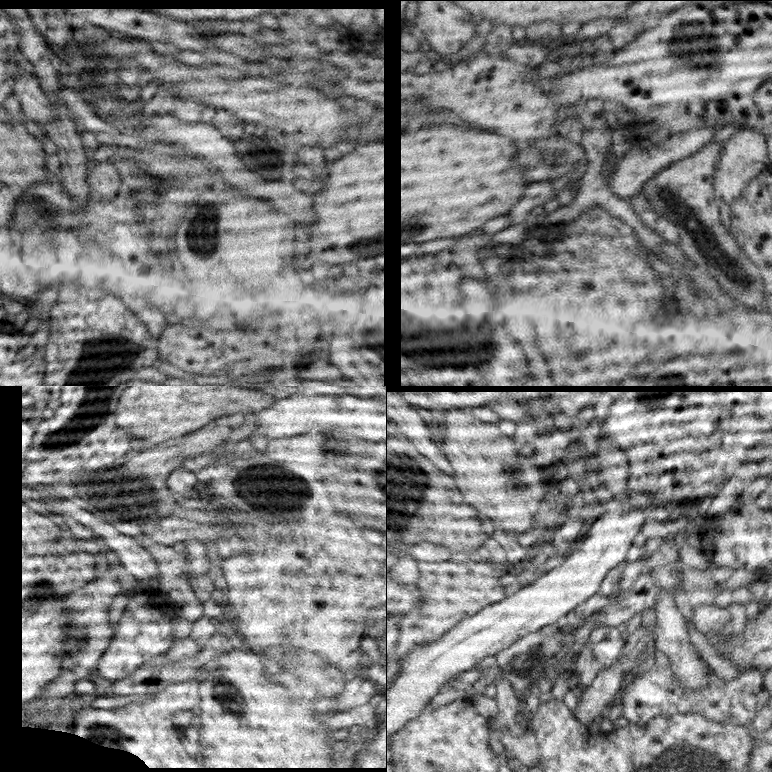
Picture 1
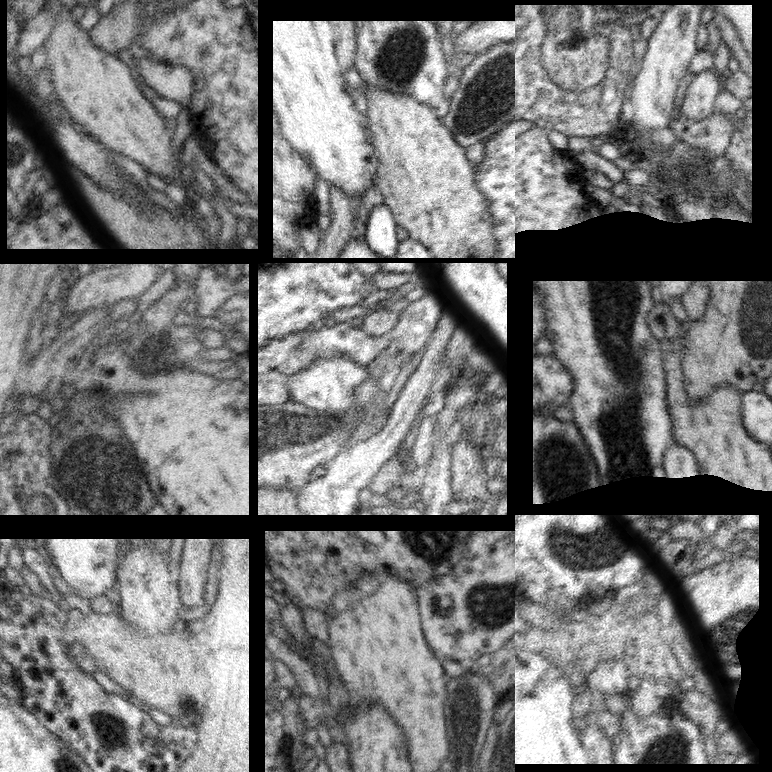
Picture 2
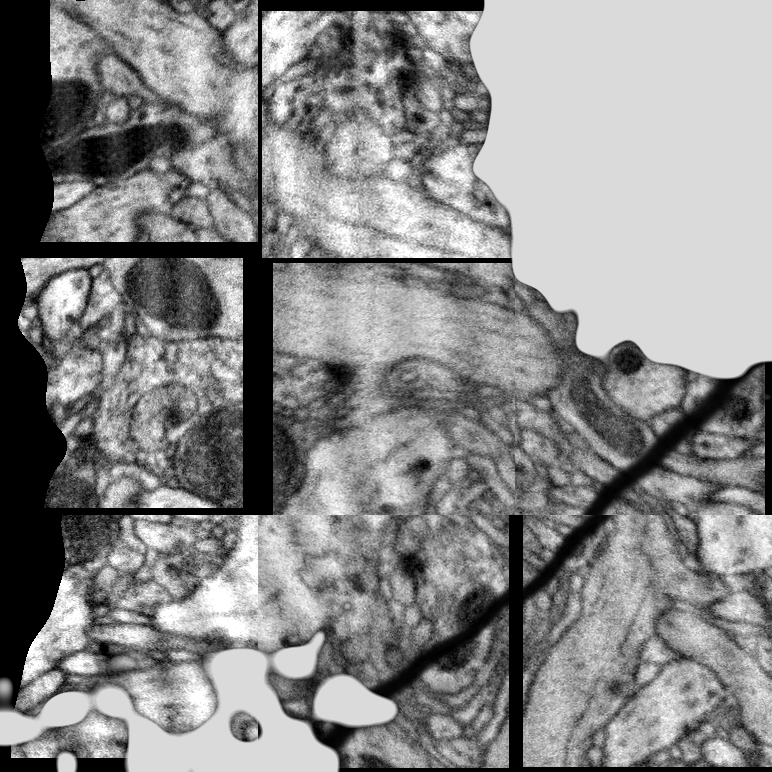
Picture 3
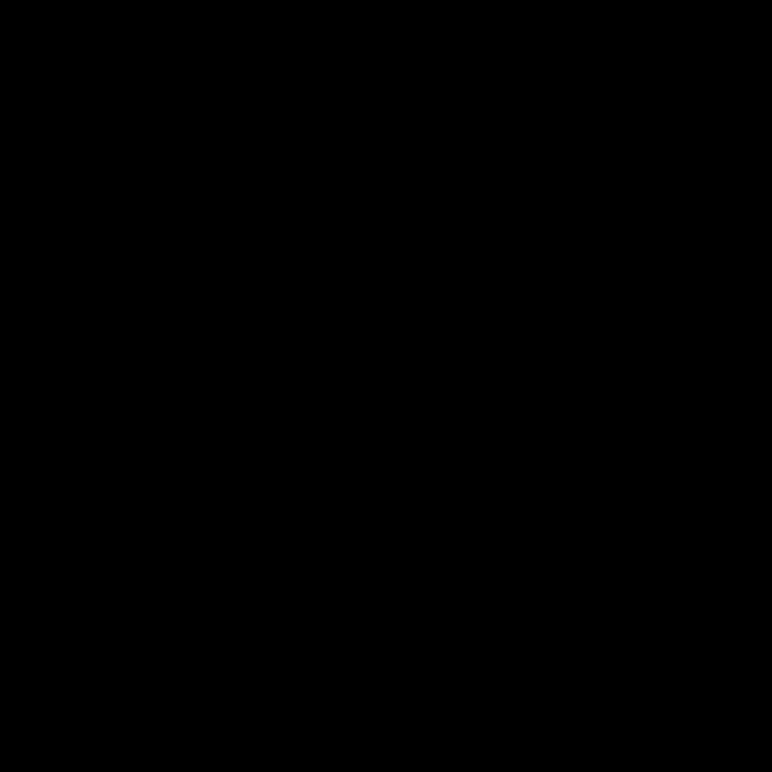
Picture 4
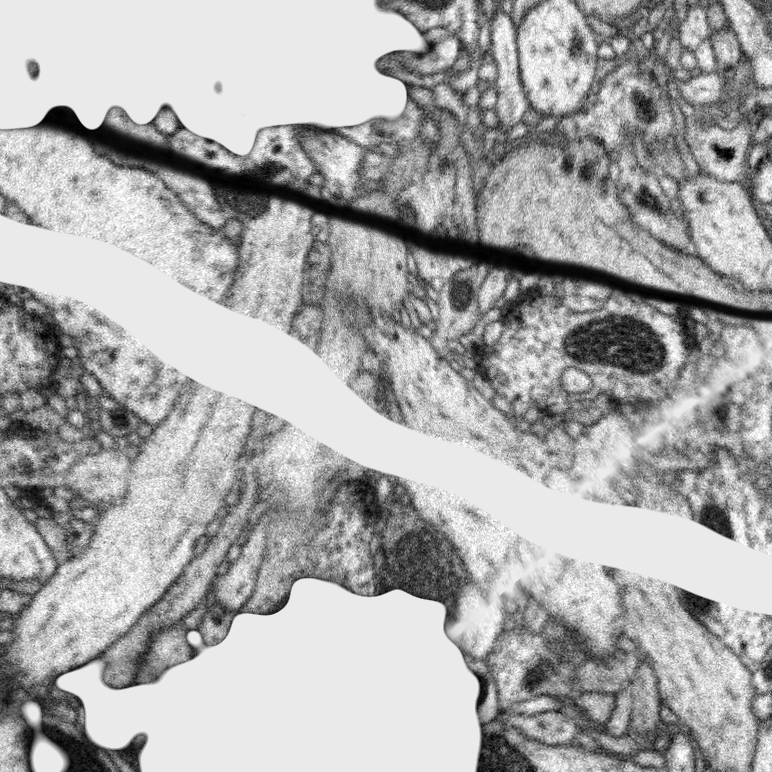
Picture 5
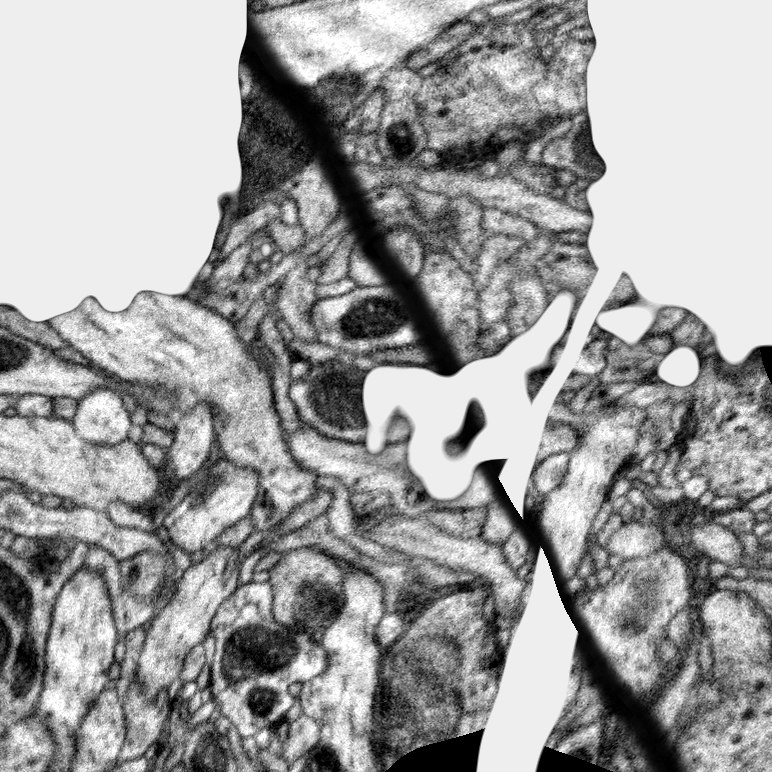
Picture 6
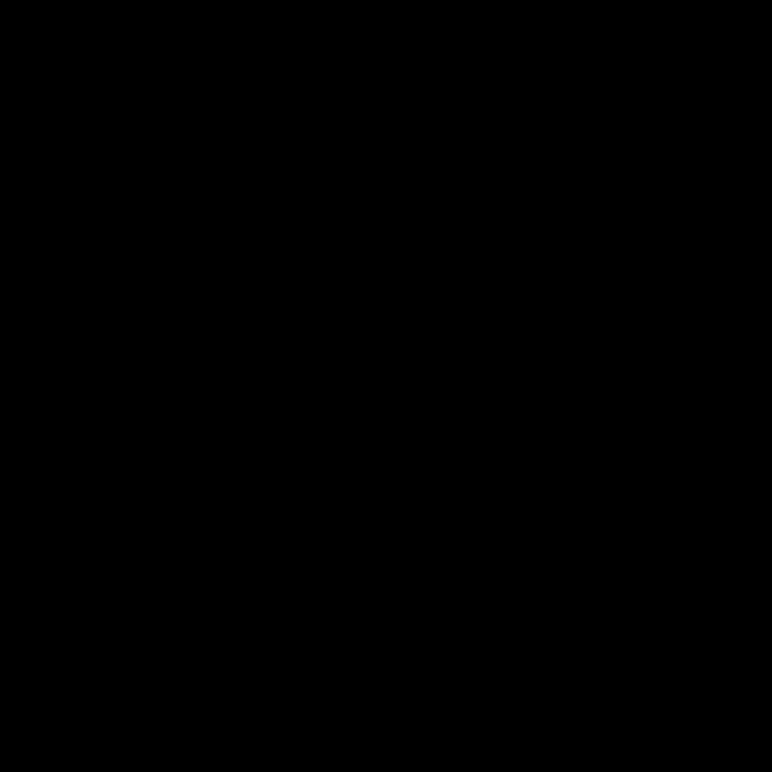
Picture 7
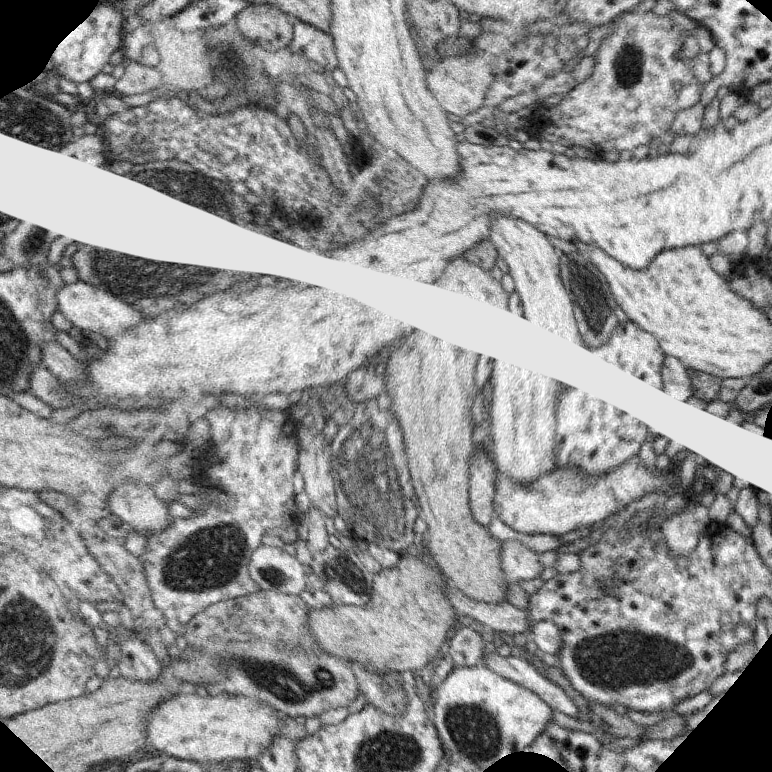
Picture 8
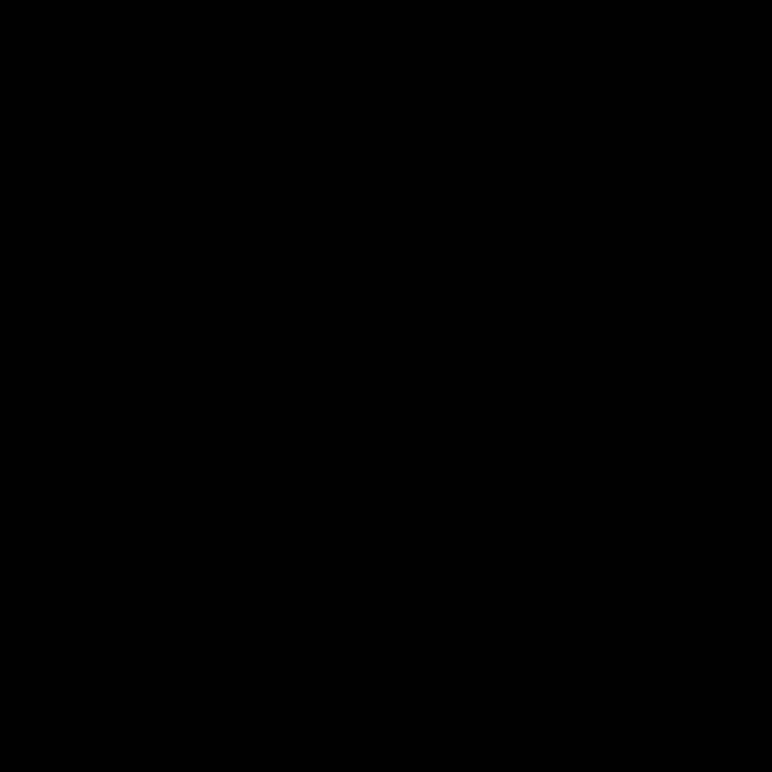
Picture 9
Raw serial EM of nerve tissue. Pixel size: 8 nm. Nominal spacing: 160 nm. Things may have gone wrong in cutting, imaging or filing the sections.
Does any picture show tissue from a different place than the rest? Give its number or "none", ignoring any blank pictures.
6

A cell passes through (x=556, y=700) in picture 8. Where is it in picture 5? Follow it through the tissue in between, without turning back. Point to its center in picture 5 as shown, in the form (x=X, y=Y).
(x=512, y=101)

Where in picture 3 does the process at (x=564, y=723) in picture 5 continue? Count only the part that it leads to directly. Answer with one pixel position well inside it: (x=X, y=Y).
(x=126, y=556)

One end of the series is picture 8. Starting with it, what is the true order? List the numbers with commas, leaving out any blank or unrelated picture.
8, 5, 3, 2, 1

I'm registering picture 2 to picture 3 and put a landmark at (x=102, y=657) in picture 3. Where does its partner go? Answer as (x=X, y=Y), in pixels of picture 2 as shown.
(x=371, y=198)

